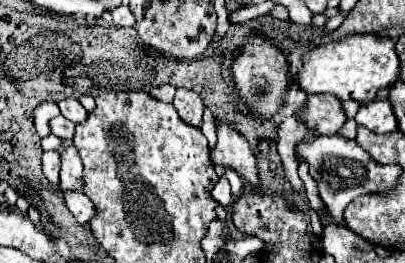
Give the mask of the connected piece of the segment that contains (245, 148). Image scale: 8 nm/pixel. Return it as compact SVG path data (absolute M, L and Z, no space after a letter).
M215 120L215 128L217 144L209 150L211 162L215 166L233 168L241 176L241 180L245 180L253 190L261 190L257 158L249 140L225 120Z

